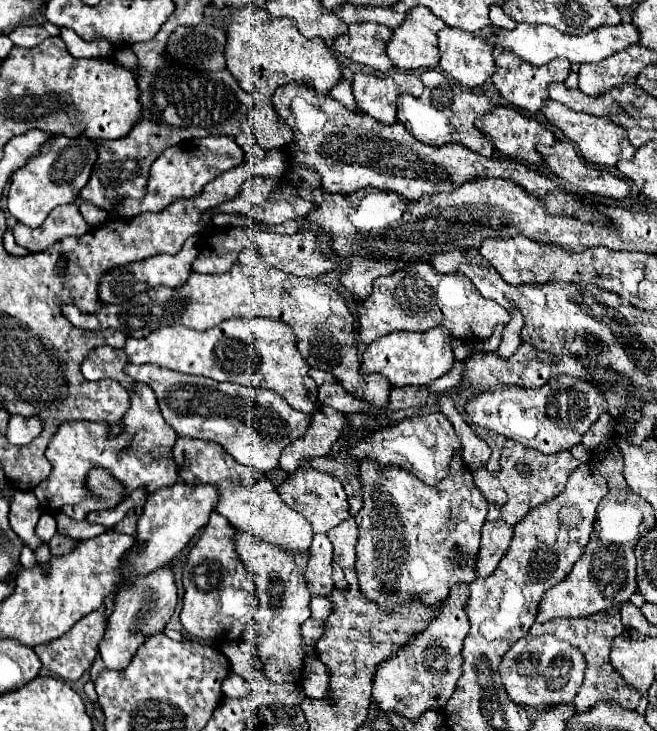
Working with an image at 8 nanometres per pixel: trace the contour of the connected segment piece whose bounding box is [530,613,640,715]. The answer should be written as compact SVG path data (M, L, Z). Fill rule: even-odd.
M608 613L608 621L606 619L592 619L592 617L584 617L584 619L552 619L548 623L534 623L530 627L530 635L556 635L568 643L572 643L574 647L578 647L584 657L586 657L586 677L584 677L584 683L574 699L574 705L576 705L576 713L586 713L588 709L592 709L596 703L602 703L602 701L614 701L618 703L620 707L624 709L636 709L638 701L640 701L640 695L636 695L636 691L632 691L628 685L624 685L624 681L612 671L612 665L610 665L610 643L614 641L614 637L618 637L620 633L624 631L622 623L620 623L620 615L618 613Z

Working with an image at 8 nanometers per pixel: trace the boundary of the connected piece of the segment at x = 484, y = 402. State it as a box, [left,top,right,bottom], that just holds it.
[466,375,606,455]

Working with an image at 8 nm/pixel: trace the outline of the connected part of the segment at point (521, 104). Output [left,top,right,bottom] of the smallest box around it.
[492,51,570,113]

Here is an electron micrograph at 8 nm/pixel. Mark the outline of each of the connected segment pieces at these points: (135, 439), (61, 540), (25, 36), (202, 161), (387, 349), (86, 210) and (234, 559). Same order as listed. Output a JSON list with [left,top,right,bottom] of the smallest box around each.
[[34,383,178,513],[48,533,78,557],[8,23,60,47],[110,137,244,217],[360,327,454,387],[78,201,108,227],[180,513,258,643]]

